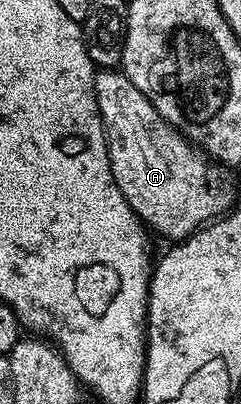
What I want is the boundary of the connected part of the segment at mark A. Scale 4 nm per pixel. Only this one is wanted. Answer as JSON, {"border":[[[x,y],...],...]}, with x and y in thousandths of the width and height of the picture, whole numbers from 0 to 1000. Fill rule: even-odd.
{"border":[[[419,168],[398,186],[394,248],[436,319],[452,413],[477,455],[494,455],[494,475],[510,475],[568,537],[606,562],[639,559],[676,587],[718,589],[701,594],[784,589],[888,547],[909,515],[822,485],[851,468],[871,403],[805,369],[780,342],[693,309],[676,287],[643,277],[627,248],[610,248],[498,171]]]}

